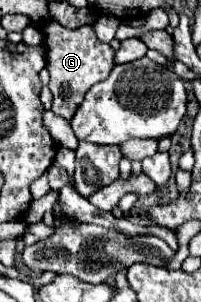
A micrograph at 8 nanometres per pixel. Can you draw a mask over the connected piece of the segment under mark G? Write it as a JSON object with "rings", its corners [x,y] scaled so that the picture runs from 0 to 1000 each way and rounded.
{"rings":[[[224,70],[204,83],[214,142],[234,156],[234,235],[254,248],[244,295],[264,308],[264,354],[254,368],[303,381],[313,394],[353,394],[393,341],[413,334],[423,308],[493,268],[532,262],[542,235],[562,228],[562,182],[572,169],[502,142],[453,83],[413,83],[393,96],[333,96],[284,70]]]}

